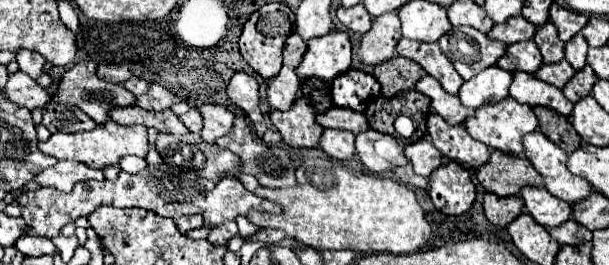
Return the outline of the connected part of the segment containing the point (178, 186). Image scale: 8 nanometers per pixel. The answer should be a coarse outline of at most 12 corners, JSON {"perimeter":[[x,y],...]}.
{"perimeter":[[167,165],[19,197],[29,235],[55,237],[101,205],[219,227],[281,207],[223,179],[193,187]]}

